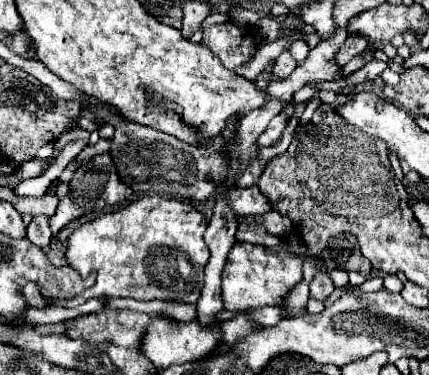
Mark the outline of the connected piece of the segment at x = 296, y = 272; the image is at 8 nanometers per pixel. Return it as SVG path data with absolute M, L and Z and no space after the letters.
M235 243L221 275L221 297L227 311L247 311L265 305L279 305L285 293L303 277L303 261L287 253L279 255L263 245Z

